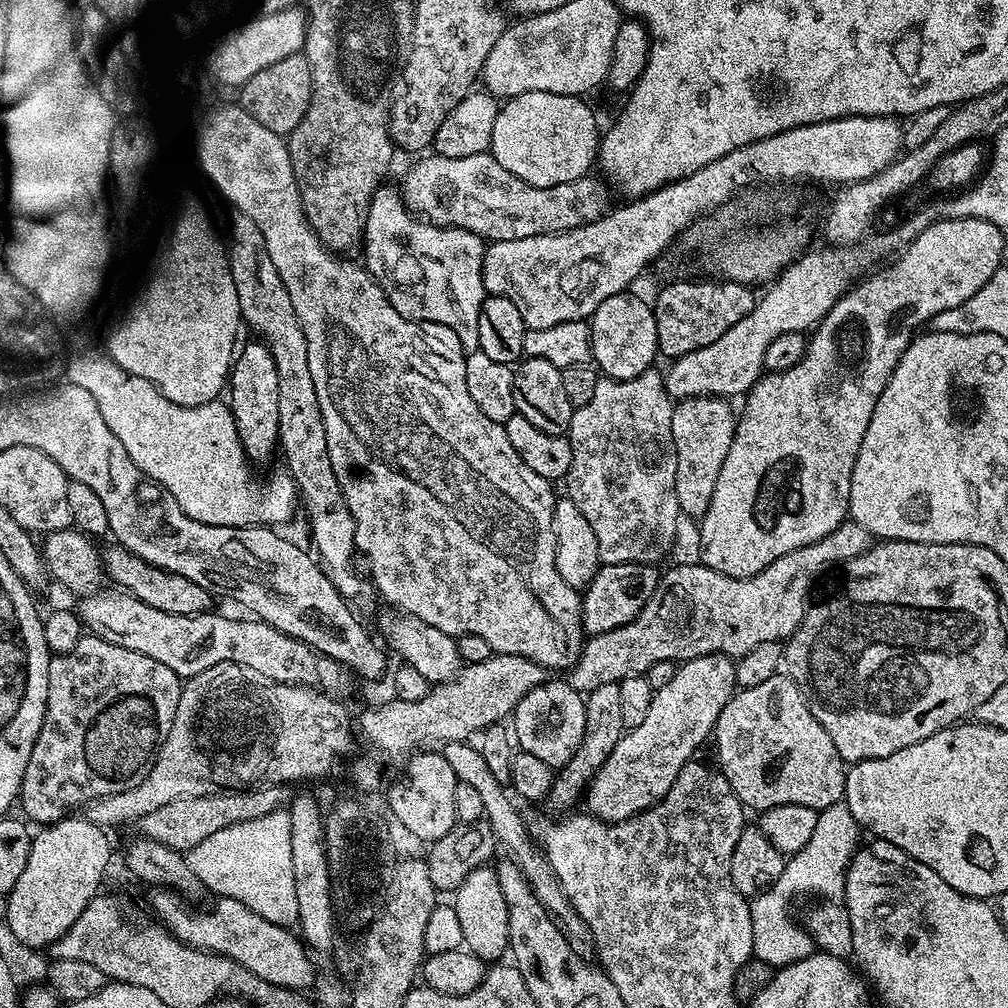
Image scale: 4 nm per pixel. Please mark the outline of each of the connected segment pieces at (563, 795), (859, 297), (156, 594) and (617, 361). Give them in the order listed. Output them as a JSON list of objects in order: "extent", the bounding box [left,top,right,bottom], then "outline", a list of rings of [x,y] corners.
[{"extent":[546,684,626,808],"outline":[[[619,684],[598,686],[598,690],[584,696],[586,730],[582,734],[582,742],[578,746],[578,750],[574,750],[570,762],[566,762],[563,768],[555,773],[552,788],[546,797],[546,804],[549,804],[550,807],[568,808],[579,796],[581,799],[585,795],[588,783],[594,778],[594,774],[598,774],[602,762],[606,762],[606,758],[610,758],[610,750],[614,750],[614,746],[618,746],[621,736],[626,731],[622,722],[619,689]]]},{"extent":[699,218,1005,578],"outline":[[[958,218],[957,220],[933,220],[932,223],[926,225],[914,239],[899,253],[900,260],[896,260],[889,266],[885,272],[880,272],[877,276],[869,275],[867,278],[861,279],[859,283],[848,289],[834,307],[830,309],[821,319],[815,328],[811,329],[810,335],[807,337],[808,345],[802,354],[802,358],[794,366],[790,366],[790,370],[785,372],[768,372],[761,375],[759,382],[743,397],[744,409],[739,409],[736,429],[734,430],[734,442],[730,442],[730,451],[726,454],[726,462],[722,462],[722,470],[718,473],[718,482],[714,486],[714,498],[710,498],[710,506],[706,510],[704,516],[699,517],[700,524],[700,556],[699,563],[705,564],[710,570],[714,570],[718,574],[726,574],[730,578],[750,578],[754,574],[758,574],[762,570],[766,570],[766,566],[770,566],[770,562],[774,562],[778,558],[782,558],[782,554],[790,554],[790,550],[798,550],[802,546],[810,546],[810,542],[818,542],[818,538],[826,538],[826,534],[830,534],[830,530],[834,530],[840,524],[843,524],[848,516],[848,503],[850,502],[850,478],[854,474],[854,462],[858,458],[858,446],[862,446],[862,437],[866,435],[866,426],[870,426],[870,414],[874,414],[874,406],[876,399],[882,394],[882,390],[886,388],[886,382],[890,378],[890,374],[894,370],[894,366],[898,366],[898,362],[902,358],[902,354],[908,349],[912,343],[918,330],[923,329],[935,316],[942,314],[942,310],[954,310],[954,306],[962,306],[962,302],[966,302],[966,298],[971,298],[977,290],[982,290],[982,286],[986,286],[986,282],[990,282],[990,278],[1000,269],[1004,256],[1004,236],[1005,233],[998,226],[994,226],[990,222],[986,222],[982,218]]]},{"extent":[104,543,214,616],"outline":[[[113,543],[112,548],[104,548],[104,570],[109,581],[112,580],[117,589],[130,592],[134,598],[146,602],[146,606],[154,606],[154,610],[162,610],[162,614],[175,616],[197,616],[213,611],[214,597],[211,592],[202,590],[190,578],[182,578],[180,574],[163,572],[158,566],[150,566],[138,554],[126,550],[122,545]]]},{"extent":[590,290,658,380],"outline":[[[625,290],[606,298],[590,318],[592,360],[609,380],[629,380],[649,371],[658,360],[658,330],[653,305]]]}]

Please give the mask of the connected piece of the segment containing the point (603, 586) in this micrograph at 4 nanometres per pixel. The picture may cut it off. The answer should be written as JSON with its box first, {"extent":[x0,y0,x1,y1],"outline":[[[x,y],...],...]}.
{"extent":[580,563,661,636],"outline":[[[601,563],[588,587],[583,589],[580,601],[580,621],[588,636],[597,636],[630,622],[650,602],[658,586],[661,573],[651,564]]]}

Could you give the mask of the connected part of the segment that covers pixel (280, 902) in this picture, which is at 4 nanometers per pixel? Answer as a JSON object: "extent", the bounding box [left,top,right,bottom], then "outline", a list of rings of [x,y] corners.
{"extent":[186,810,299,929],"outline":[[[281,810],[262,814],[262,818],[250,818],[250,822],[238,822],[234,826],[226,826],[226,830],[218,830],[218,834],[210,834],[206,842],[198,842],[186,859],[192,865],[194,874],[201,885],[208,888],[217,897],[238,899],[243,906],[269,919],[280,927],[291,929],[299,925],[298,894],[294,894],[294,861],[290,858],[290,818],[288,812]]]}

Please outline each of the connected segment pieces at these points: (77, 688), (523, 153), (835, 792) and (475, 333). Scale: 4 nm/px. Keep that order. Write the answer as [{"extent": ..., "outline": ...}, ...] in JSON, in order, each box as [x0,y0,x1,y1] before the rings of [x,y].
[{"extent":[18,634,182,826],"outline":[[[85,634],[70,650],[61,656],[53,655],[48,662],[48,705],[44,715],[44,725],[34,742],[34,750],[30,750],[30,762],[26,762],[26,774],[22,778],[22,786],[18,797],[19,807],[24,807],[23,815],[33,825],[47,826],[57,824],[65,819],[71,808],[83,809],[90,801],[106,798],[106,794],[122,794],[122,790],[130,790],[150,774],[156,764],[158,754],[170,734],[170,726],[174,726],[174,714],[178,714],[178,698],[182,687],[182,678],[170,670],[170,666],[162,666],[162,662],[154,662],[154,658],[146,658],[146,654],[138,654],[134,650],[126,650],[126,646],[114,646],[114,642],[106,642],[101,636]]]},{"extent":[492,92,601,188],"outline":[[[527,92],[521,96],[505,99],[500,104],[498,118],[494,118],[492,156],[510,174],[522,178],[530,186],[553,188],[567,180],[580,180],[593,171],[594,161],[600,151],[601,129],[596,129],[596,116],[578,96],[563,96],[549,92]]]},{"extent":[715,674,846,810],"outline":[[[777,674],[767,678],[761,685],[733,692],[730,702],[722,706],[722,714],[718,714],[715,740],[718,771],[726,778],[726,782],[730,782],[730,790],[734,790],[745,809],[763,810],[793,804],[819,810],[839,804],[844,799],[846,762],[838,750],[834,750],[830,734],[822,730],[818,718],[814,718],[808,709],[804,691],[787,674]]]},{"extent":[363,186,486,353],"outline":[[[389,186],[380,187],[372,199],[370,218],[366,222],[363,259],[368,273],[379,279],[382,290],[390,298],[394,310],[411,320],[438,322],[450,326],[462,342],[465,353],[479,349],[479,316],[486,297],[484,290],[484,251],[486,241],[478,234],[461,228],[439,228],[429,224],[427,219],[411,212],[405,204],[403,195]]]}]

